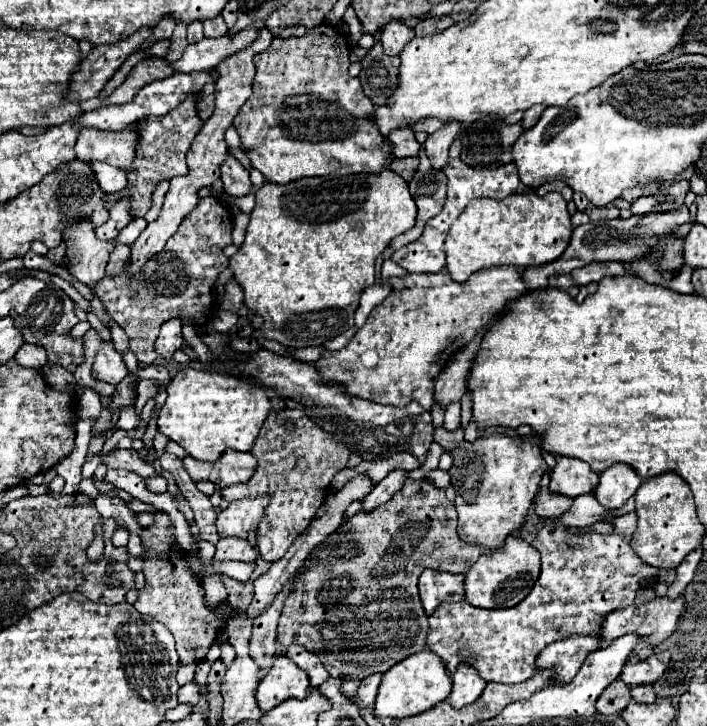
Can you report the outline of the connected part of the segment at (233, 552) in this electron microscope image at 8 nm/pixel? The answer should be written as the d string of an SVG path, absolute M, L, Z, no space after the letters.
M220 539L216 543L214 561L254 561L256 549L248 545L246 539Z

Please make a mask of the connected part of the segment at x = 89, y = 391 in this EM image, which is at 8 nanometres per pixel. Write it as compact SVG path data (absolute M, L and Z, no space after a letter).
M84 387L78 401L78 419L86 419L86 417L98 419L100 409L102 409L100 395L92 387Z

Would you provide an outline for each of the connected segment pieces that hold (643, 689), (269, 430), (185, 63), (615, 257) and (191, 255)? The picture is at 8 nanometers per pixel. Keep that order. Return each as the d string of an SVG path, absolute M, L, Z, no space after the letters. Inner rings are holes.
M638 685L630 693L632 693L632 699L638 701L638 703L652 703L656 699L656 693L654 693L652 685Z
M285 408L276 415L270 415L262 425L262 431L252 447L252 455L258 457L258 467L252 479L244 485L234 485L222 489L222 497L228 501L242 499L242 495L262 495L266 491L274 491L274 499L270 499L270 507L266 507L266 515L258 525L258 551L270 563L280 559L290 543L310 525L316 515L322 499L328 493L330 479L346 467L348 463L348 447L336 441L328 431L318 427L312 419L300 417L294 419L295 411L299 409ZM286 421L296 423L296 429L286 431Z
M252 23L246 27L246 31L240 31L238 35L230 37L218 37L210 39L204 37L198 43L192 43L184 49L184 55L172 63L172 67L180 73L192 73L192 71L208 71L214 69L226 55L232 55L234 51L246 47L254 35L264 27L264 23Z
M682 205L676 211L666 211L666 213L646 213L646 215L632 215L628 219L618 217L618 219L590 221L590 223L574 229L570 245L562 253L562 257L558 257L552 263L540 265L540 267L524 269L522 283L528 285L528 293L536 293L542 287L546 287L548 277L556 275L558 271L572 271L572 269L584 267L586 263L592 263L592 261L636 261L636 259L642 259L652 251L652 247L658 243L660 235L674 231L678 225L686 223L688 219L690 219L688 207Z
M204 197L200 199L198 207L184 217L178 231L168 239L166 247L148 259L138 275L130 275L130 259L124 263L124 271L118 275L106 275L102 281L94 285L96 297L104 303L106 311L112 315L112 319L126 331L130 339L130 351L136 353L138 361L142 365L154 363L154 337L158 337L160 325L172 317L180 317L184 323L202 327L208 323L212 311L214 311L214 283L218 275L228 267L228 257L224 255L224 247L232 243L232 211L216 197Z

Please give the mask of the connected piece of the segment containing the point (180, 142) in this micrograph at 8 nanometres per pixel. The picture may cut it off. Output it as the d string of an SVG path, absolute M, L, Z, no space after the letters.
M188 97L182 105L178 105L174 111L170 111L164 117L158 117L158 119L150 117L150 119L144 119L142 123L138 123L140 143L136 147L136 169L128 173L128 187L124 191L108 195L106 207L112 207L112 203L124 195L130 195L132 197L132 217L144 217L152 205L152 191L154 191L156 183L162 179L172 179L176 175L188 173L186 151L190 149L192 139L196 137L200 127L202 127L202 119L196 113L196 103L192 97Z

